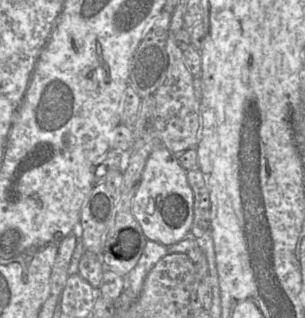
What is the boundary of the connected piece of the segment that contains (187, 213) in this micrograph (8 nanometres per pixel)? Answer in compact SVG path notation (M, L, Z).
M165 147L156 148L148 157L132 202L133 215L147 240L170 246L189 235L194 217L194 195L186 173L187 171L178 162L177 155Z

